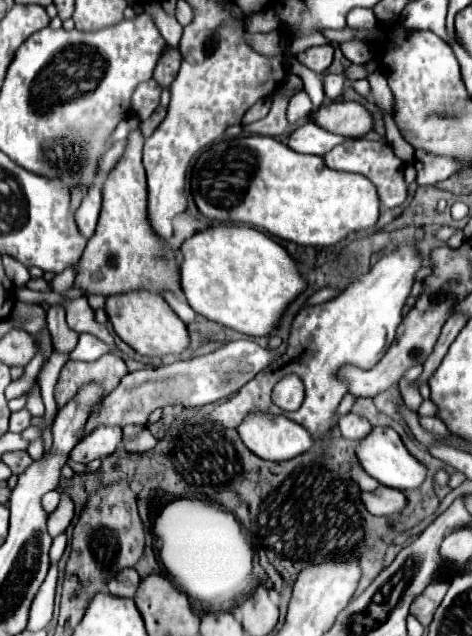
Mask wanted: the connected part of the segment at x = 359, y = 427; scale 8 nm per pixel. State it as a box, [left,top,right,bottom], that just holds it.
[338,414,372,442]

